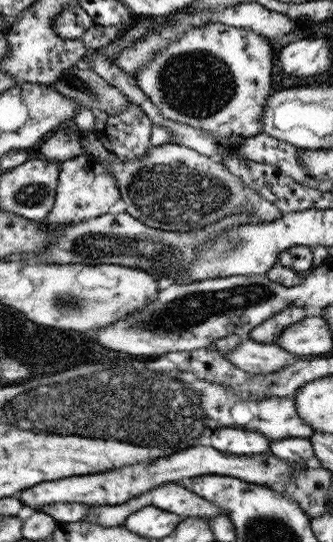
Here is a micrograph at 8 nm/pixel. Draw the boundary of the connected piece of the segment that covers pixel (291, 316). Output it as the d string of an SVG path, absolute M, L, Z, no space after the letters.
M295 305L293 307L287 307L251 329L247 338L251 338L259 343L275 344L277 337L281 335L281 332L285 328L307 317L308 312L305 307L297 307Z

